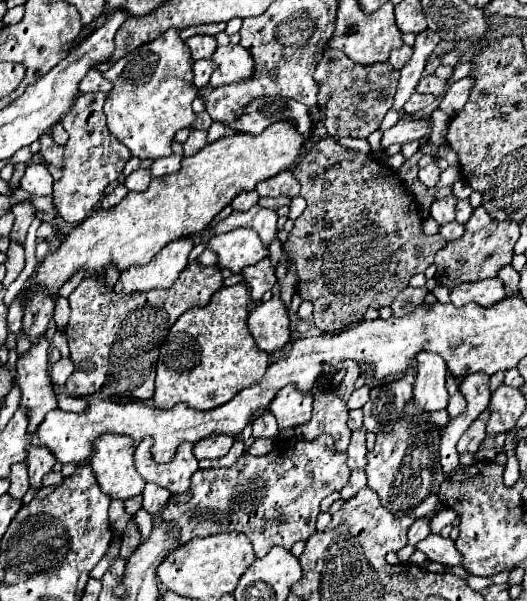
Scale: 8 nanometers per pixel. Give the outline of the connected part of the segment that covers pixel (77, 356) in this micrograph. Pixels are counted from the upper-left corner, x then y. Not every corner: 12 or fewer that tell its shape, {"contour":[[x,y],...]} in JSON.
{"contour":[[191,261],[169,289],[85,277],[65,327],[73,397],[151,399],[159,345],[223,287]]}

